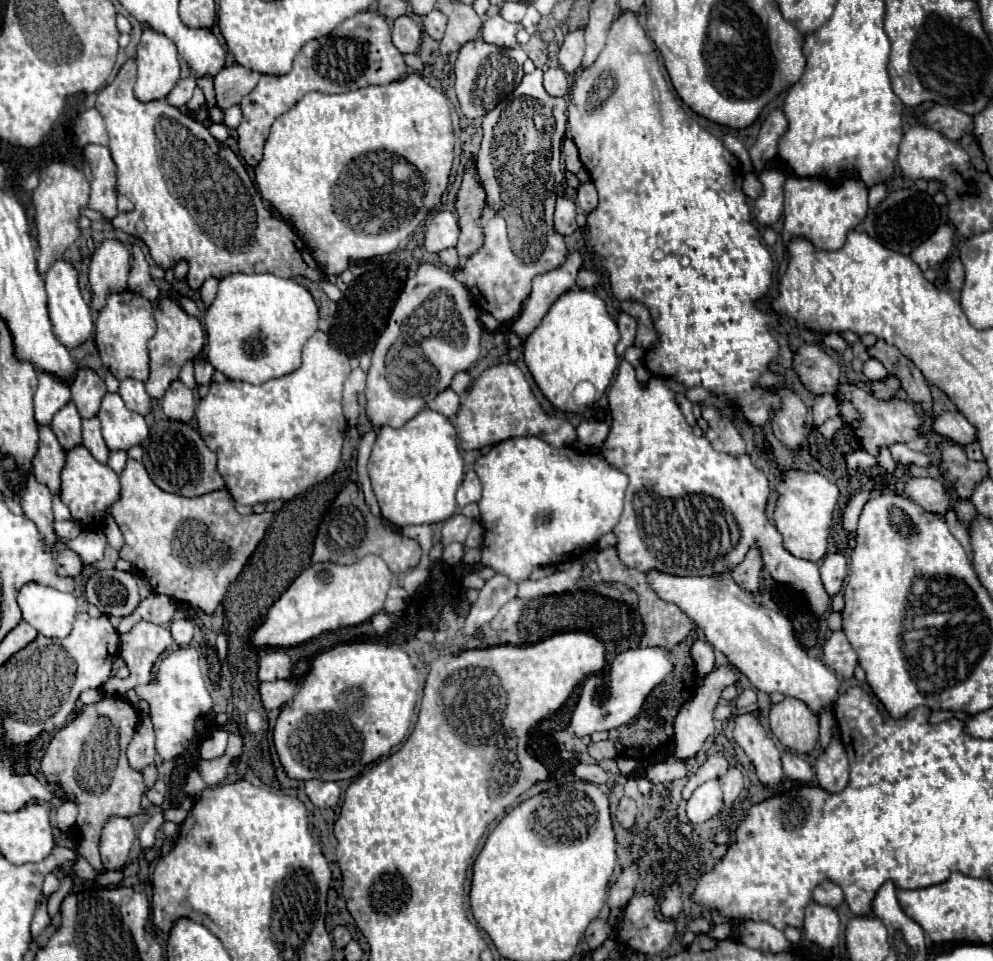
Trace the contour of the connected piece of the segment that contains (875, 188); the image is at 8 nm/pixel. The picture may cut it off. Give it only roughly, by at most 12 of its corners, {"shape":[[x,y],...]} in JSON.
{"shape":[[876,183],[870,187],[870,205],[878,205],[887,196],[887,186]]}

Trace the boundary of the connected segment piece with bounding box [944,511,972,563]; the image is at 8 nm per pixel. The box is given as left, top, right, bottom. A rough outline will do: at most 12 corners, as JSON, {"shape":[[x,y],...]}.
{"shape":[[948,511],[944,519],[952,535],[960,541],[972,563],[970,537],[964,525],[956,519],[954,511]]}

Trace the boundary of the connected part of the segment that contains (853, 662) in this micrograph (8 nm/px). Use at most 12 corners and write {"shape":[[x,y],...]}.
{"shape":[[844,631],[824,645],[824,663],[838,675],[852,675],[858,655]]}

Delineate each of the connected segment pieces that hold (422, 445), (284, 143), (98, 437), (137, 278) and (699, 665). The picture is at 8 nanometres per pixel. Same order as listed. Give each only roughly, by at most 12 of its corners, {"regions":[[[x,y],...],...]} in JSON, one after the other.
{"regions":[[[422,409],[382,427],[368,473],[398,527],[456,513],[456,429]],[[420,75],[280,115],[256,167],[326,275],[398,249],[454,131]],[[98,417],[82,421],[82,441],[98,463],[106,465],[110,449]],[[134,251],[128,289],[156,303],[160,293],[148,275],[144,255]],[[696,641],[690,653],[698,675],[714,669],[712,645]]]}

